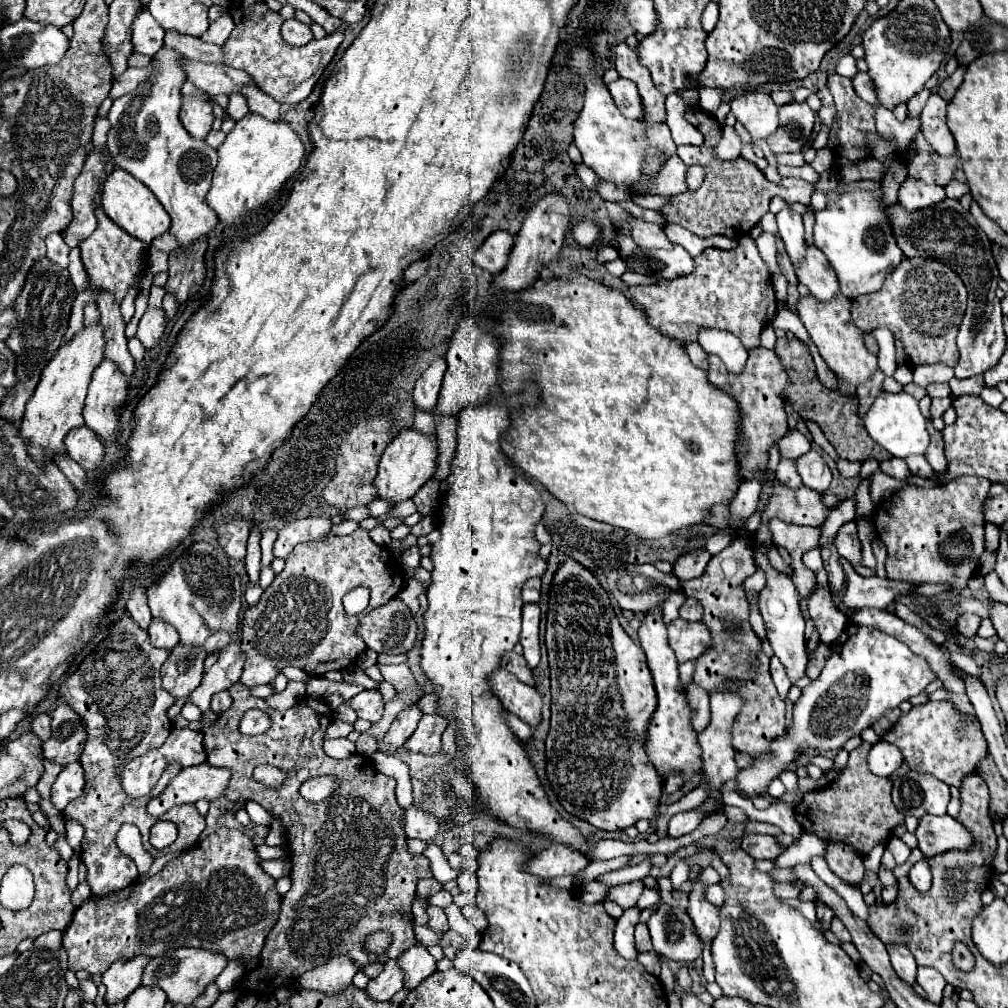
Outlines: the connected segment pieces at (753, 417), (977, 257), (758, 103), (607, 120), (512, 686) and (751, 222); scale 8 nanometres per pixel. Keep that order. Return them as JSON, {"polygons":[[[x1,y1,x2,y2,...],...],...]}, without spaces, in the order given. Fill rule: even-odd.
{"polygons":[[[757,347,749,353,749,361,743,373,729,373,725,363,717,355,707,355,709,369,707,377,713,385,733,395,743,411,741,423,741,463,743,463,743,479,751,479,759,473,761,481,767,479,767,451,769,447,787,433,787,413,785,413,785,389,789,387,789,375,781,365,777,353,773,349]],[[945,199,917,213,905,213,901,205,893,205,889,213,893,213,893,231,897,233,897,243,901,245,901,251,905,257,925,257,925,259,935,259,935,261,941,261,943,265,949,265,949,269,953,269,963,279,969,291,967,311,957,335,957,347,959,347,961,359,955,367,955,377,967,379,979,373,987,373,999,363,1007,343,1007,337,1003,331,1001,303,995,297,999,269,991,251,989,237,975,223,971,213,963,209,959,199]],[[763,91,735,97,731,101,731,113,751,133,753,141,765,141,779,127,779,107]],[[573,45,567,65,581,75,585,81,585,105,575,121,575,135,573,143,583,155,583,163,591,167,601,179,611,181,617,189,633,191,635,183,651,183,655,181,655,175,647,175,643,171,647,153,653,149,663,155,663,161,673,157,677,153,677,145,671,139,671,131,667,123,657,125,645,125,641,121,633,121,621,115,617,109,611,93,607,91,605,83,593,75,593,55,583,45]],[[497,667,489,675,489,687,499,697,501,705,515,713,519,719,535,727,541,719,541,695,535,687,521,683,513,673,503,667]],[[687,107,685,119,705,135,705,143,701,147,701,151,703,151,701,163,704,165,706,175,705,181,701,185,701,195,695,195,693,191,685,191,681,195,675,195,669,201,669,205,663,207,663,213,667,215,669,223,679,223,699,237,725,235,731,239,739,239,739,237,745,237,759,223,759,219,765,215,765,211,769,207,771,197,775,197,775,195,783,197,789,203,797,201,803,205,810,204,816,185,801,181,801,179,793,179,793,177,783,179,779,185,775,185,775,183,767,181,767,177,753,163,745,161,743,157,739,157,735,161,719,161,711,151,711,147,721,137,721,129,719,129,717,121,711,115,703,113,699,107]]]}

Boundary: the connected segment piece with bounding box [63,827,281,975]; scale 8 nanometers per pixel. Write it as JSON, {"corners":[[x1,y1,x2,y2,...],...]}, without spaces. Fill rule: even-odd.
{"corners":[[221,827,217,829,215,833,211,833,209,837,205,837,201,843,193,845,191,849,179,853,177,857,173,857,157,875,153,877,147,877,147,879,137,879,133,885,121,889,119,893,111,893,111,895,105,895,105,897,89,897,89,901,85,901,73,915,71,919,71,925,67,927,65,931,65,939,63,939,63,947,67,949,69,953,69,969,73,971,87,971,89,975,95,975,95,973,105,973,109,969,109,965,117,959,131,959,131,957,137,957,137,955,151,955,151,957,159,957,159,955,165,955,177,947,201,947,201,949,209,949,209,951,217,951,217,953,223,953,227,955,229,959,235,959,235,957,243,957,245,963,249,963,251,959,255,959,261,949,263,949,263,943,265,943,265,937,269,935,269,929,273,929,273,925,277,923,277,917,279,917,279,907,281,907,281,895,275,891,275,879,271,875,267,875,265,871,261,871,259,867,259,857,255,855,253,851,253,841,249,837,245,837,241,831,237,829,229,829,229,827]]}

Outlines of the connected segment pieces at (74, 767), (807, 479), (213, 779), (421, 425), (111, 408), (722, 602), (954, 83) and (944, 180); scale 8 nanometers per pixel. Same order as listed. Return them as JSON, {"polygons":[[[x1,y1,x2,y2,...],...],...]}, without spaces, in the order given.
{"polygons":[[[79,761,69,763,63,767,63,771,57,775,51,787,51,803,55,805,55,809,63,811,69,801,81,795,83,787,85,787,85,777,83,777,81,763]],[[809,451,797,459,797,471,803,479,805,487,817,489,817,491,827,491,831,483,831,471,825,463,825,459,817,451]],[[209,763,185,767,159,797,149,801,147,811,159,817,173,805,197,803,199,799,215,801,223,797,227,785,229,785,229,769,213,767]],[[415,409,415,429,427,433,427,435,435,435,435,423,433,417,429,413,425,413,423,409]],[[103,359,95,369,83,417,85,425,93,429,103,439,115,439,117,435,117,409,123,405,127,397,127,379,123,371,113,365,111,359]],[[737,537,727,549,711,557,701,577,681,581,681,585,685,585,687,597,695,597,703,605,703,623,709,625,713,633,713,649,707,649,697,659,693,679,697,679,697,683,709,693,713,693,713,689,721,689,721,685,733,685,733,689,741,689,741,693,749,697,733,725,733,747,757,759,771,753,771,743,785,735,785,701,777,695,769,673,769,657,761,651,761,641,749,625,749,605,741,591,741,583,753,575,757,567,747,543,749,541,745,537]],[[961,65,961,67,957,67,957,71,951,75,951,77,947,77,941,85,939,85,939,95,945,99,945,101,951,101,953,99,953,95,957,93,957,89,961,87,961,83,963,83,963,75,965,75,965,67]],[[937,155,937,167,941,169,941,187,945,187,951,179,953,179,953,171,957,169,957,155,955,157,945,157,945,159,941,159,939,155]]]}

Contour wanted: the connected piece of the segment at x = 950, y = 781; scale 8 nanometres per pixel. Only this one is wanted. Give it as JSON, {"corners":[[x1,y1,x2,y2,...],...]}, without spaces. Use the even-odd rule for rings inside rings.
{"corners":[[951,701,915,705,901,717,897,729,883,737,883,741,895,743,911,769,933,773,951,787,959,787,963,777,975,773,979,761,987,755,987,743,977,717,963,717]]}

